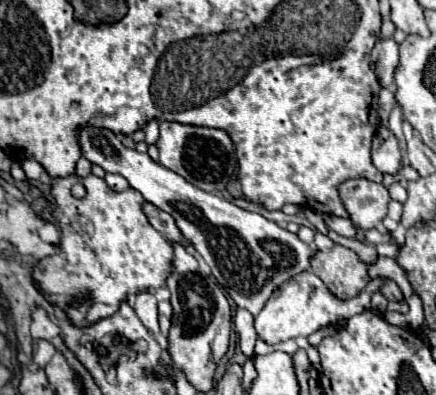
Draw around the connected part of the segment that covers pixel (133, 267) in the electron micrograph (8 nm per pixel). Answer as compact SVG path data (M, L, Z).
M70 175L58 179L58 183L52 187L52 195L56 197L54 217L58 219L58 225L62 229L62 241L56 255L42 259L34 267L34 281L44 297L60 307L74 325L90 325L114 315L120 301L124 301L128 295L136 295L142 289L154 291L158 287L164 287L172 267L172 245L148 223L146 215L142 213L144 199L138 191L126 189L122 193L116 193L106 185L104 179L88 175L86 179L80 179L80 183L86 187L86 195L78 199L70 191L74 183L78 183L78 177Z

